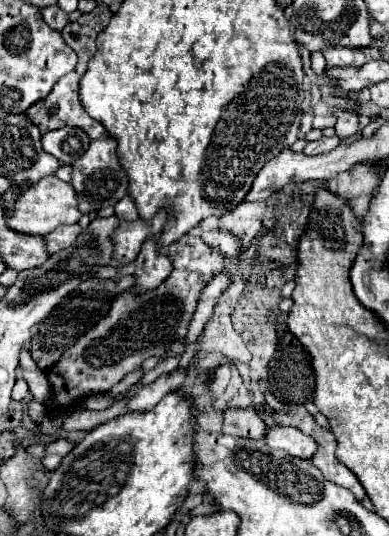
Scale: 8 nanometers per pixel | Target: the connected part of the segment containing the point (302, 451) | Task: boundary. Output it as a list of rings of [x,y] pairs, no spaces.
[[[270,427],[270,435],[266,435],[266,441],[272,449],[282,449],[302,459],[310,459],[318,449],[318,443],[298,427]]]

